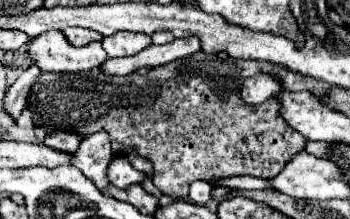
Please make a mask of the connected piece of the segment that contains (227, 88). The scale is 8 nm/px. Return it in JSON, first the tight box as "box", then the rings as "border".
{"box":[26,51,328,199],"border":[[[198,51],[198,53],[194,53],[192,57],[176,59],[176,61],[172,61],[172,63],[154,67],[154,69],[150,69],[146,75],[130,73],[130,75],[122,75],[122,77],[120,77],[120,75],[106,77],[106,73],[100,73],[100,69],[90,69],[90,71],[84,71],[84,73],[42,73],[42,75],[38,77],[36,85],[30,89],[26,107],[34,113],[34,117],[32,117],[34,125],[36,125],[36,127],[46,127],[48,131],[58,131],[58,129],[62,129],[62,131],[76,133],[76,135],[80,135],[82,139],[88,137],[88,135],[92,135],[92,133],[106,131],[106,133],[110,135],[112,153],[114,153],[114,155],[138,153],[138,155],[150,159],[152,165],[154,165],[154,177],[152,177],[154,185],[156,185],[164,195],[170,195],[170,197],[174,197],[174,199],[184,199],[184,197],[188,197],[188,187],[190,187],[190,183],[196,181],[196,179],[204,179],[204,181],[212,183],[212,187],[216,187],[214,181],[218,181],[218,179],[222,179],[222,177],[232,177],[232,175],[252,175],[252,177],[270,179],[270,177],[274,177],[276,173],[280,173],[280,171],[284,169],[284,165],[288,163],[288,159],[290,159],[294,153],[298,153],[298,151],[304,149],[306,139],[304,139],[300,133],[296,133],[292,127],[288,127],[286,121],[278,115],[280,103],[278,103],[274,97],[268,99],[268,101],[264,101],[264,103],[260,103],[260,105],[246,105],[246,103],[240,99],[240,85],[242,85],[242,81],[248,79],[248,77],[252,77],[252,75],[256,75],[256,73],[260,73],[260,71],[262,71],[262,73],[270,73],[270,75],[274,75],[276,79],[280,79],[282,89],[288,89],[288,91],[312,91],[312,93],[316,95],[316,93],[320,93],[320,89],[328,89],[328,83],[324,83],[324,81],[316,81],[316,79],[312,79],[312,77],[304,77],[302,73],[292,73],[290,69],[284,69],[284,67],[280,67],[280,65],[276,65],[276,63],[270,63],[270,61],[252,61],[252,59],[246,61],[246,59],[232,59],[232,57],[226,59],[226,61],[222,61],[222,59],[218,59],[216,55],[208,55],[208,53],[204,53],[204,51]]]}

